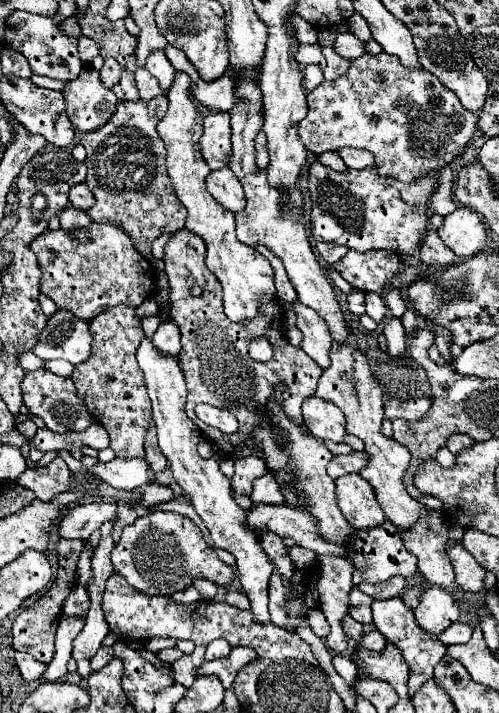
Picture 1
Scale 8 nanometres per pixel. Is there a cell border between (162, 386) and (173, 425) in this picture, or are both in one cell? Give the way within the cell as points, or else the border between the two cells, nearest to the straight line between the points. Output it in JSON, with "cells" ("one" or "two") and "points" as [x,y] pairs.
{"cells":"one","points":[[168,406]]}

